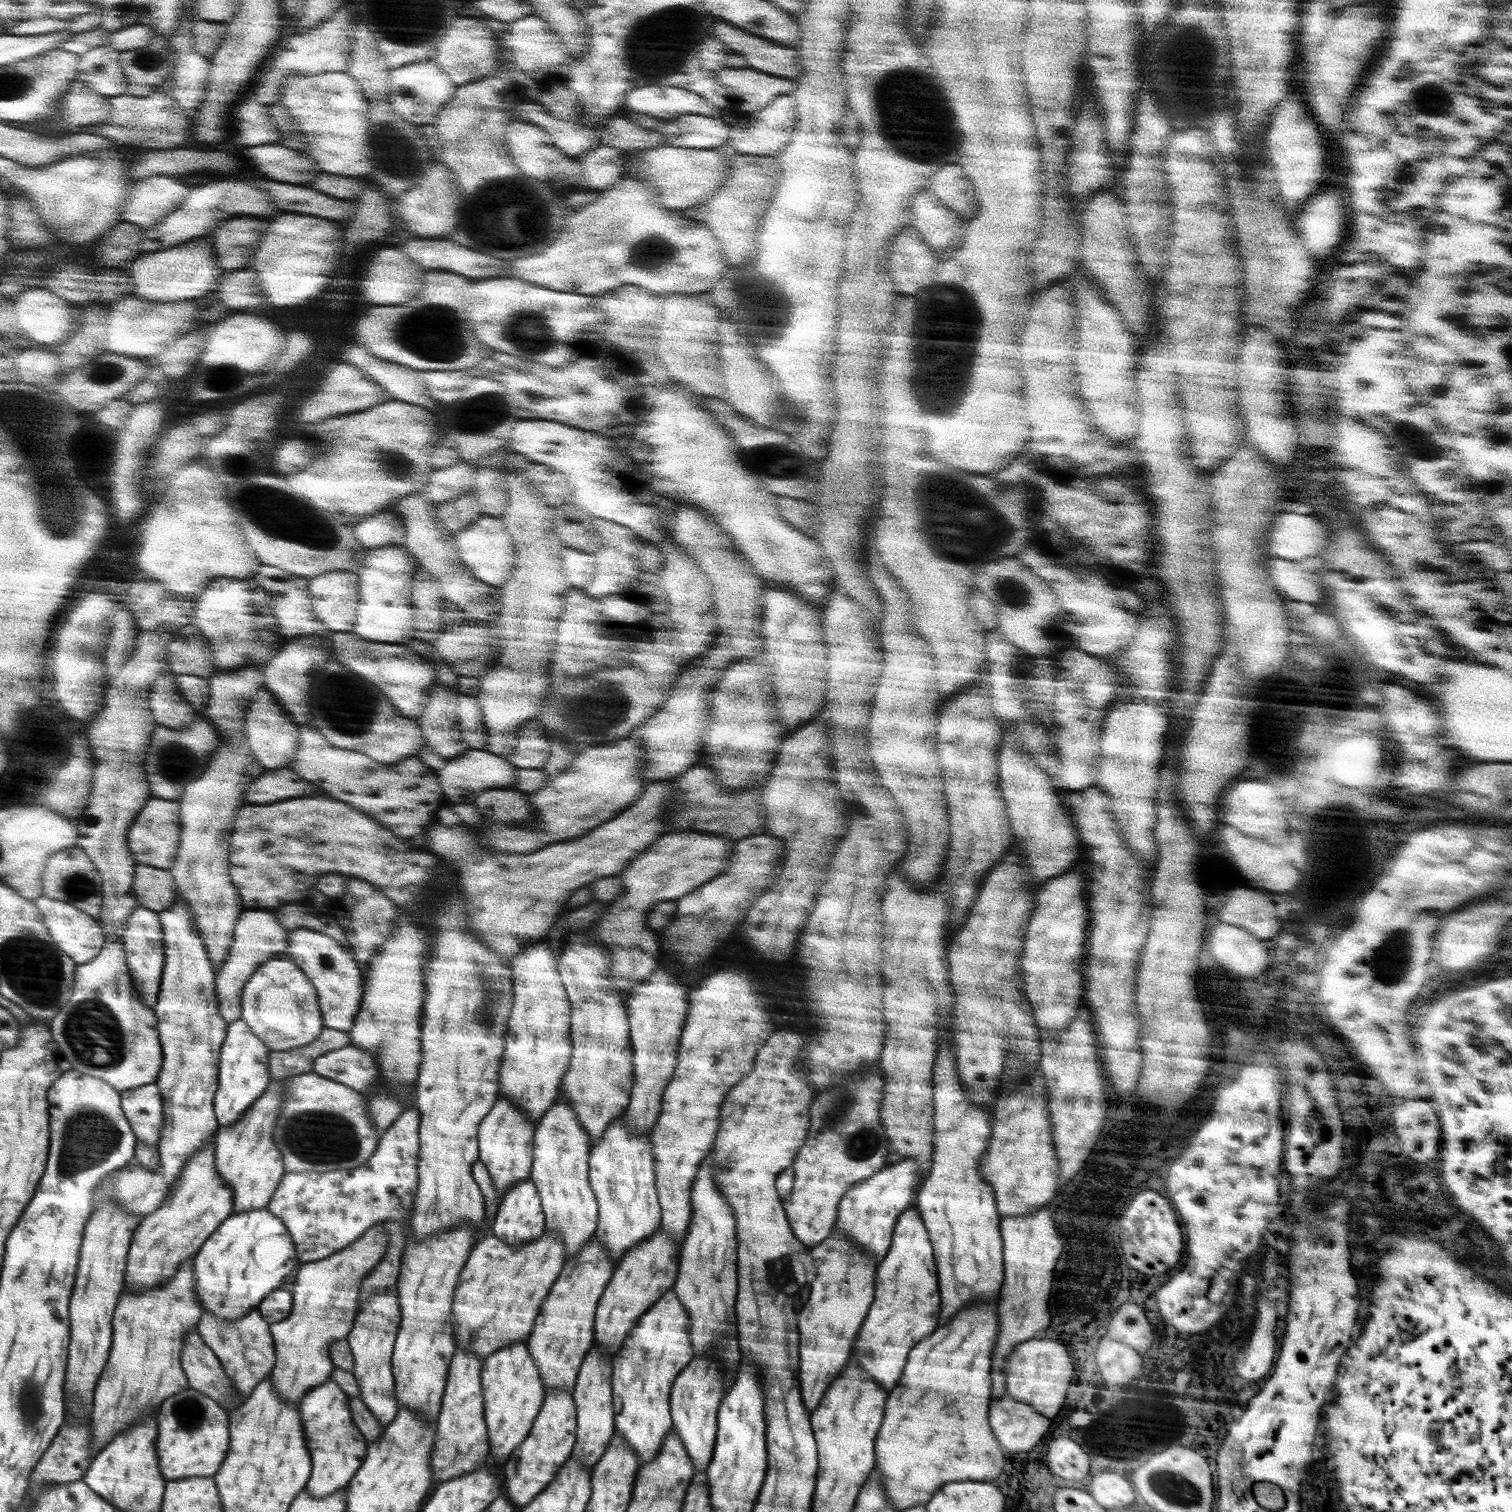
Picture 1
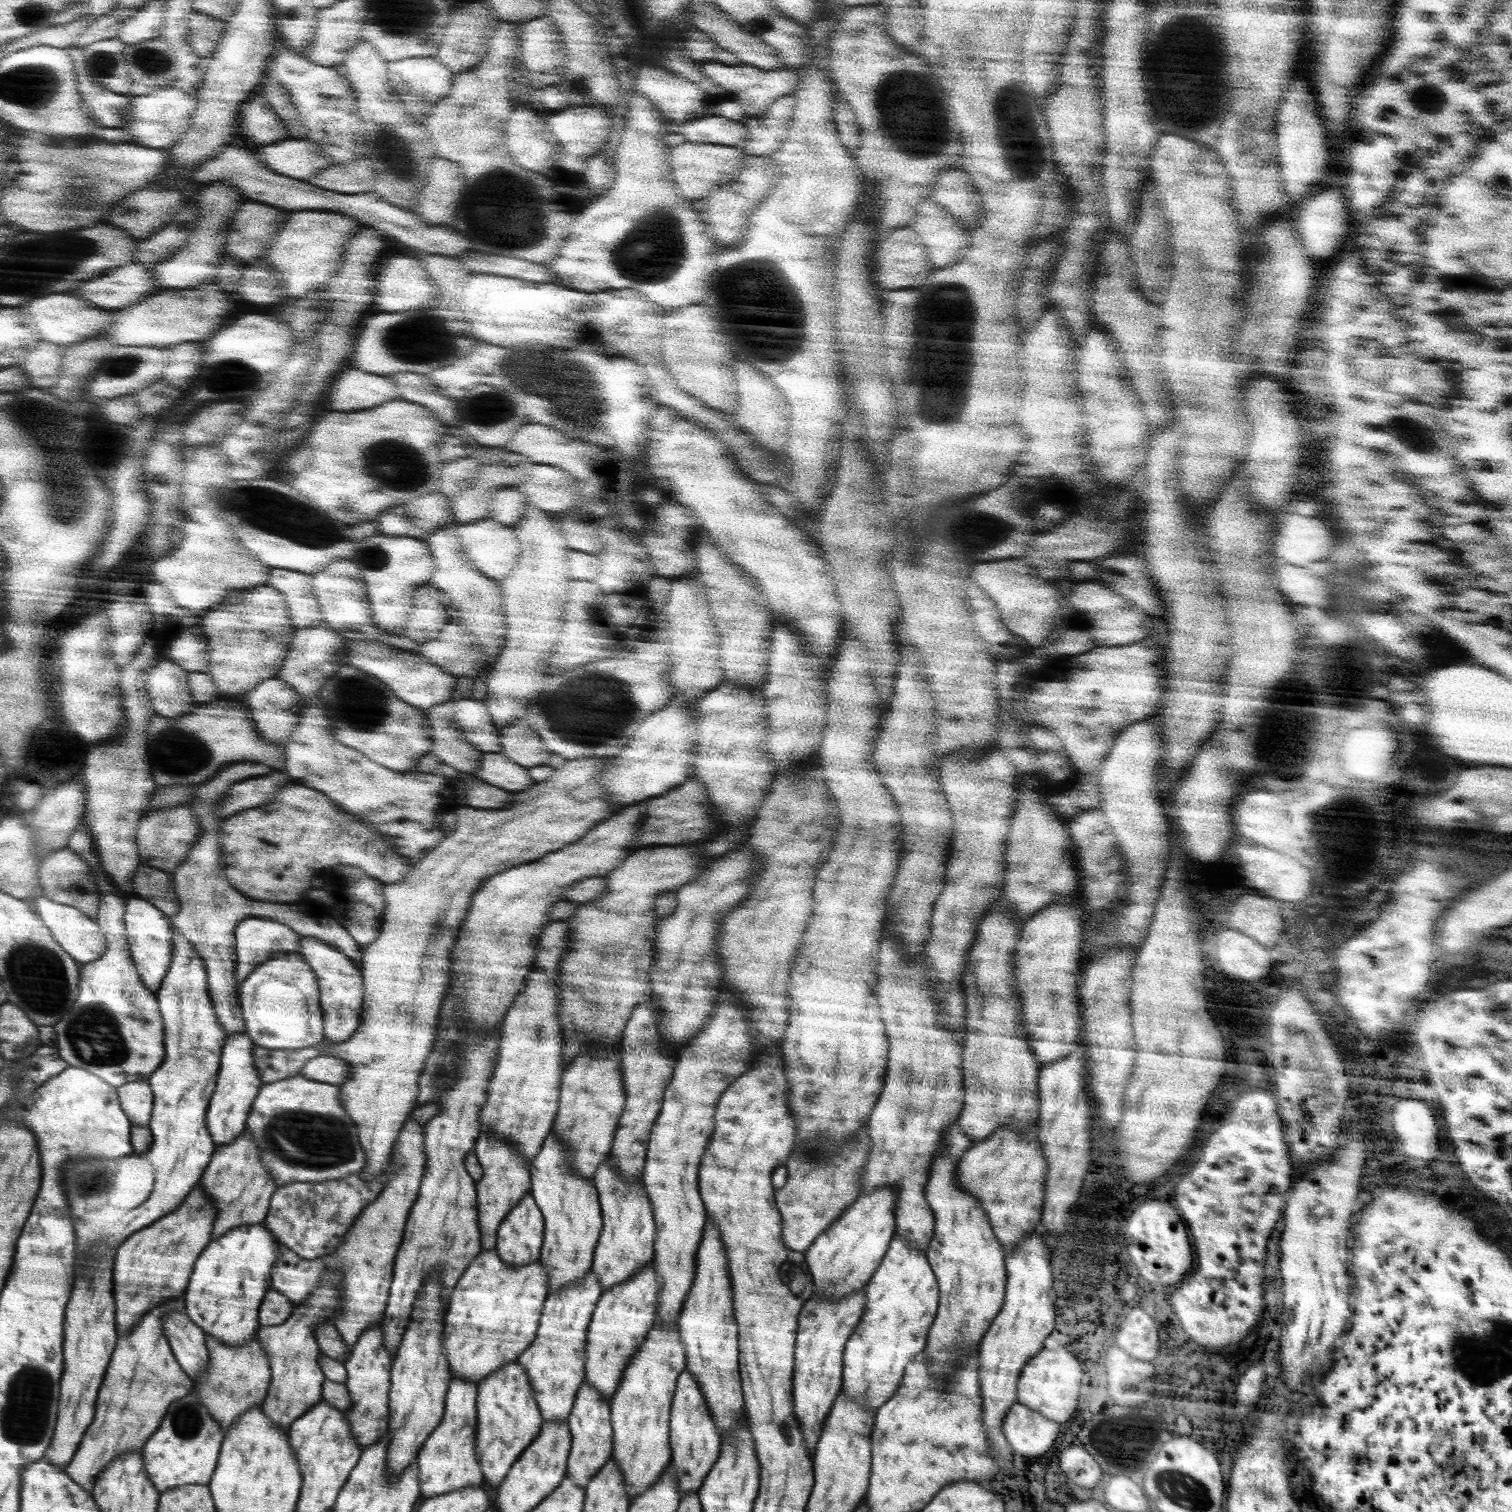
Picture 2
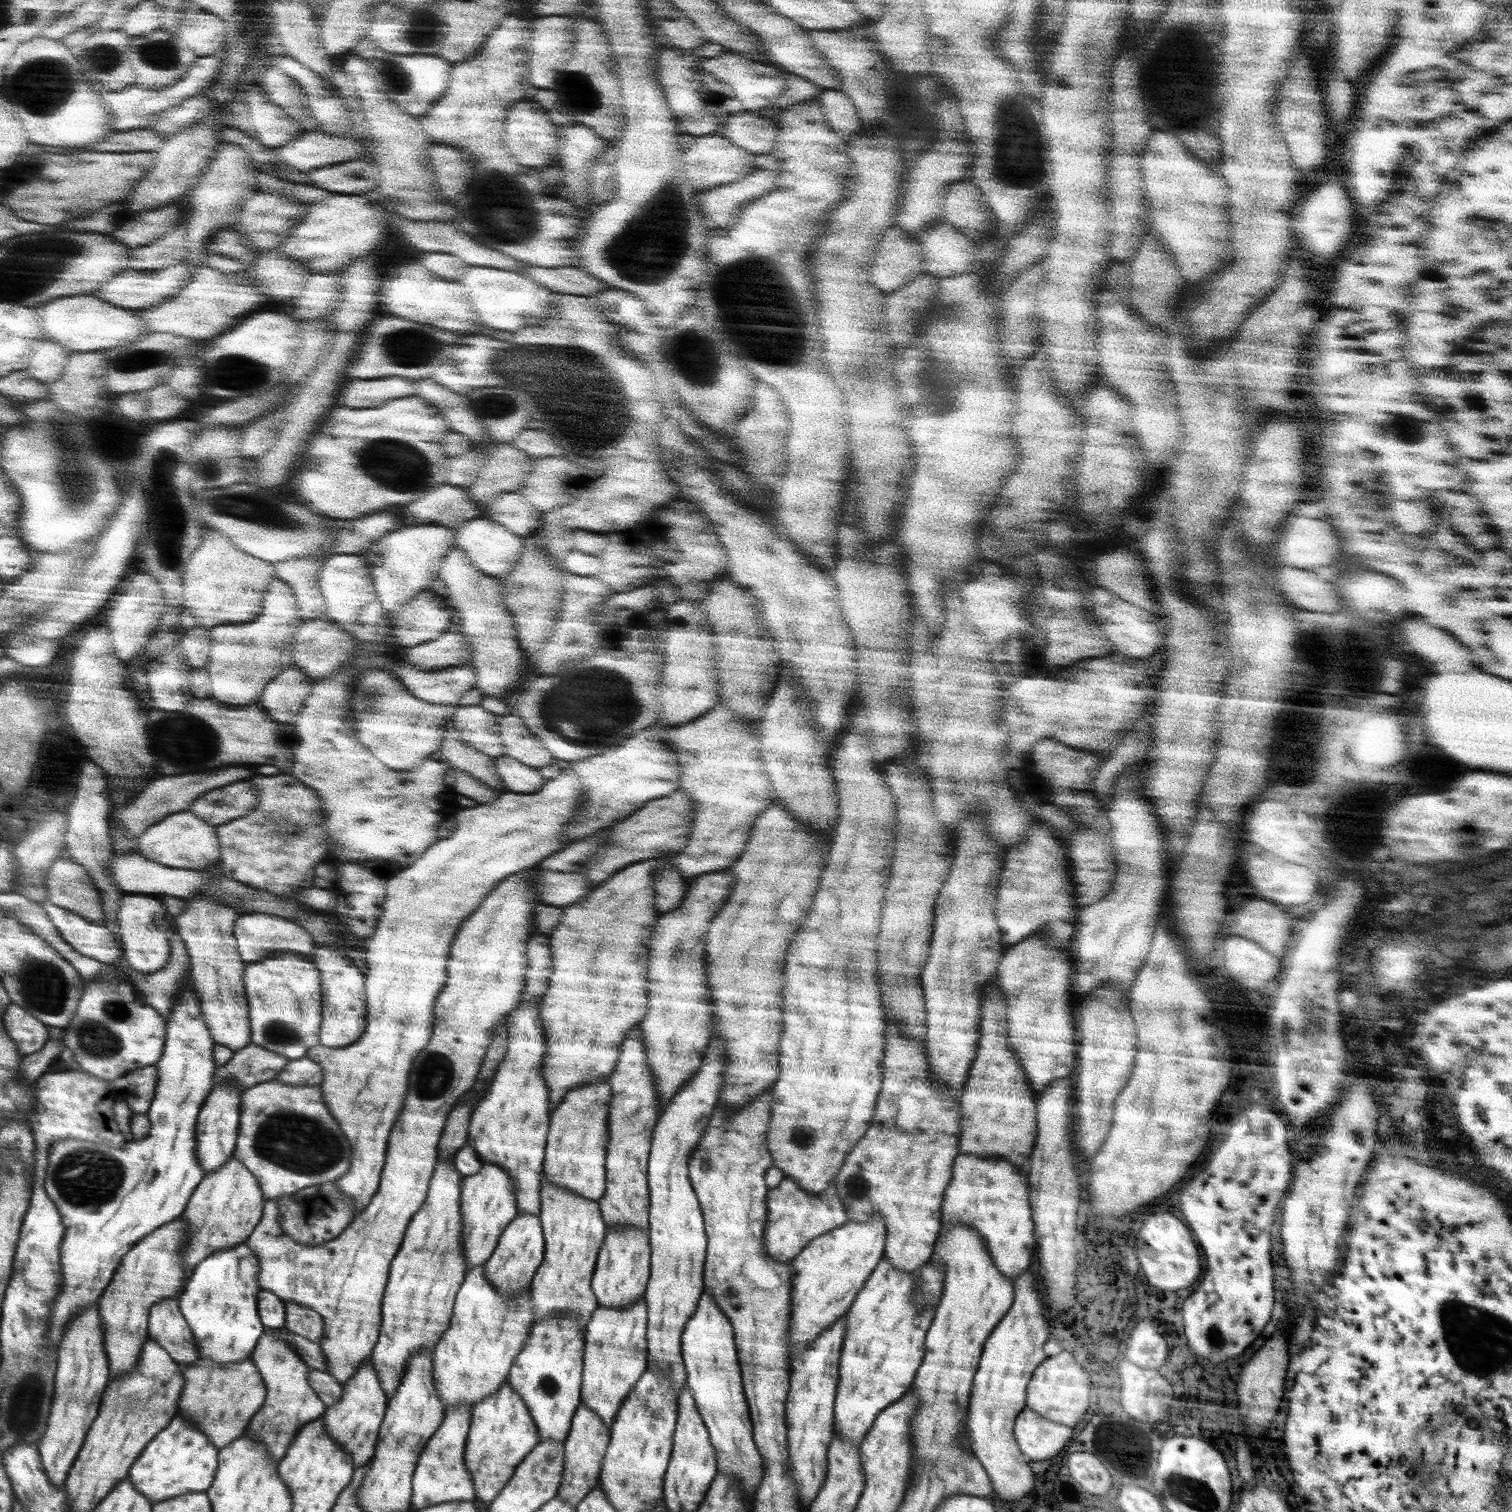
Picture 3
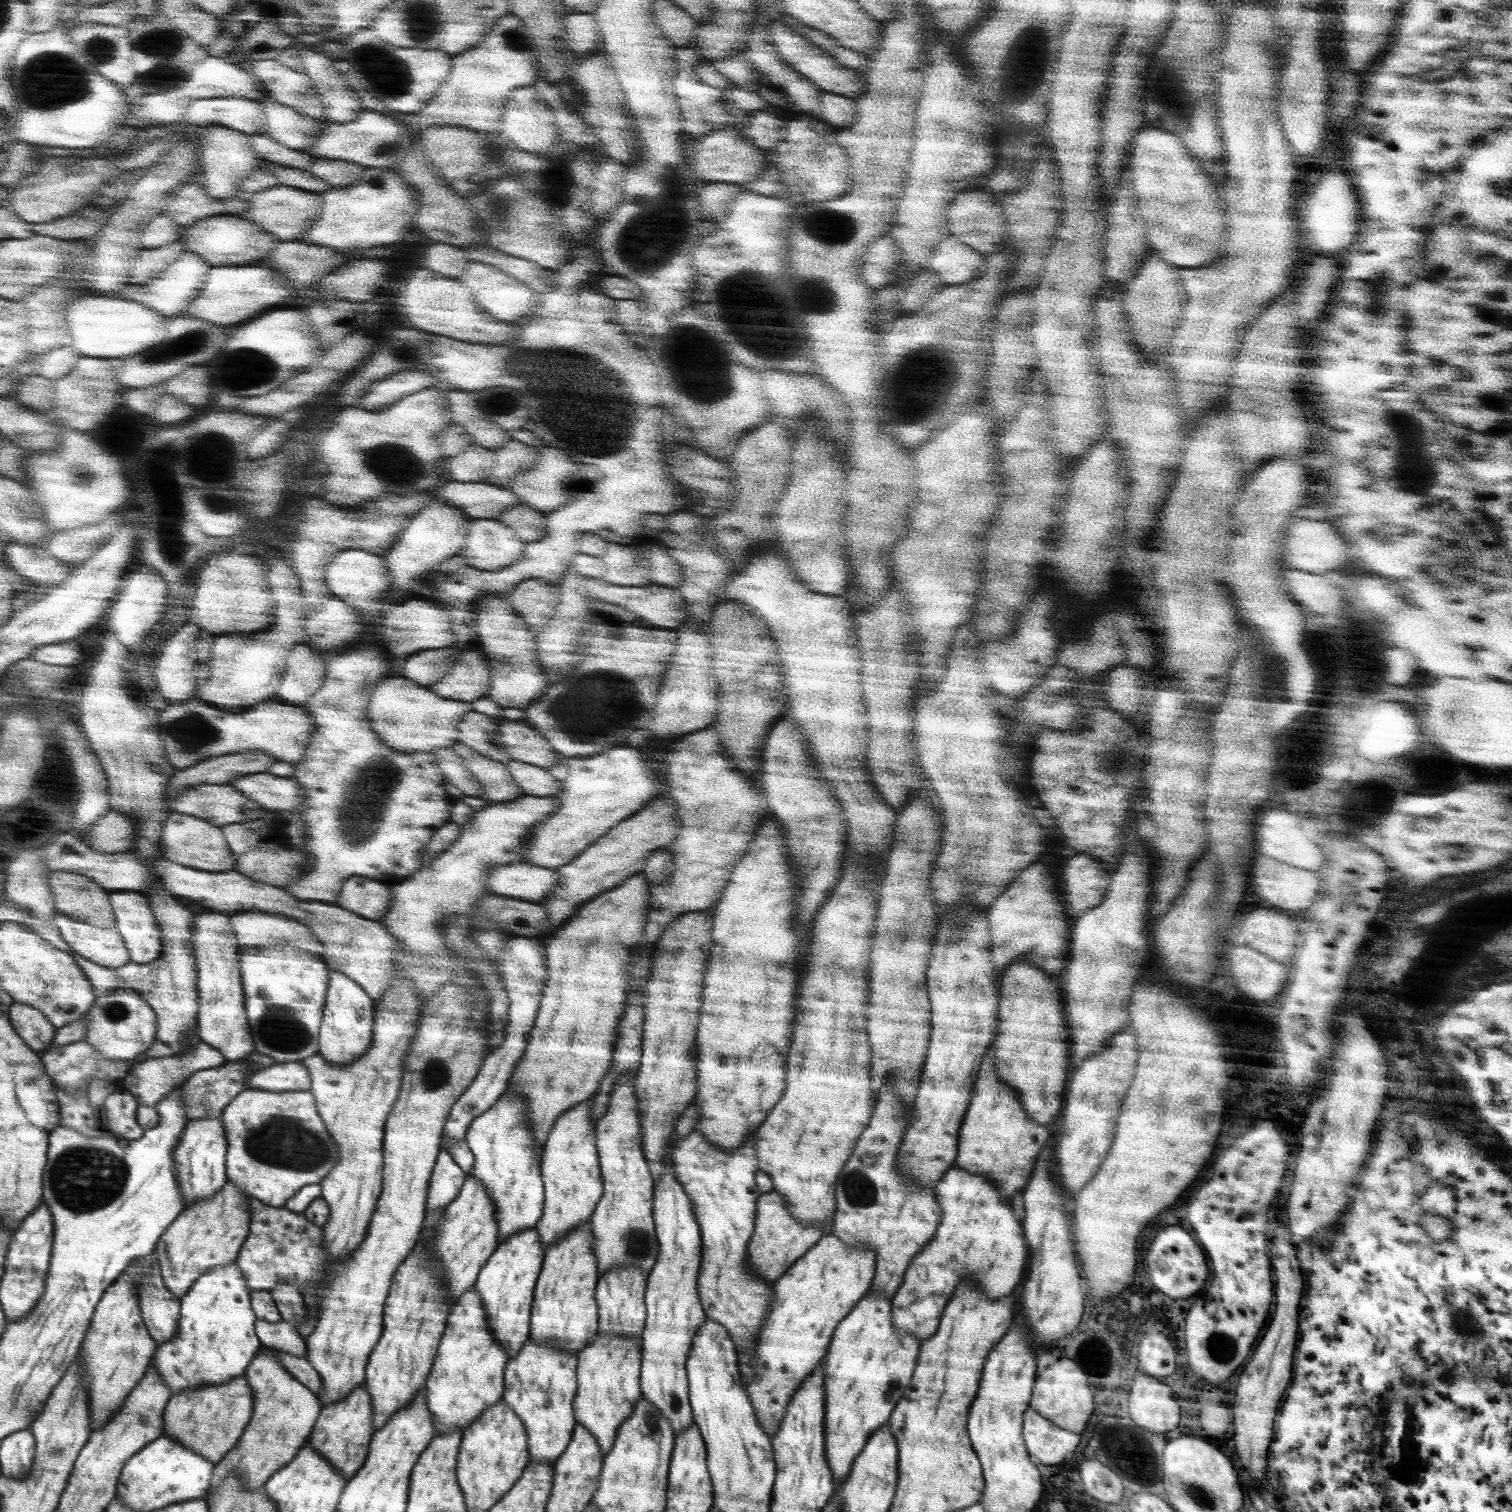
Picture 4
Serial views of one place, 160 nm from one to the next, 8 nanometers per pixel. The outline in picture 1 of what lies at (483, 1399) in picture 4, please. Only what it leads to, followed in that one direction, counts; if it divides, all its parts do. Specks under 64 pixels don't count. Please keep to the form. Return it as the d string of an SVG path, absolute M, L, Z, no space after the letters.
M543 1233L530 1244L514 1246L487 1237L473 1246L454 1294L453 1324L456 1348L472 1350L484 1361L498 1348L527 1340L541 1307L565 1266L565 1245L558 1233Z

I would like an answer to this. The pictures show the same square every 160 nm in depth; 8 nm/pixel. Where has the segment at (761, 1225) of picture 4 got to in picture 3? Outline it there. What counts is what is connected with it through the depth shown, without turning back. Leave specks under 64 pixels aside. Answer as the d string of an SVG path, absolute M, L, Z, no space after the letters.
M786 1177L783 1182L774 1188L770 1189L770 1228L766 1230L765 1251L769 1253L774 1260L778 1262L789 1262L800 1255L806 1246L820 1235L824 1235L828 1231L833 1231L835 1228L849 1222L848 1208L845 1207L844 1201L836 1192L836 1177L828 1185L828 1189L822 1194L810 1194L806 1190L798 1186L796 1180Z

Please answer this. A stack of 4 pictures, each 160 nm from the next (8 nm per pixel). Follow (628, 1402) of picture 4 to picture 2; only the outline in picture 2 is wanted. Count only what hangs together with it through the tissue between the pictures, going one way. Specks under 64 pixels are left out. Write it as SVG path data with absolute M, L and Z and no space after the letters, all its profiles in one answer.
M651 1262L643 1270L639 1270L633 1278L629 1278L629 1280L625 1280L625 1282L617 1284L613 1288L608 1288L608 1291L604 1291L604 1295L593 1312L592 1322L590 1322L588 1328L588 1346L585 1348L588 1353L588 1359L585 1362L585 1382L592 1388L598 1389L598 1392L601 1392L602 1396L609 1402L617 1392L619 1384L622 1383L624 1372L627 1370L631 1359L642 1347L649 1331L656 1323L658 1296L660 1294L661 1281L657 1280L657 1271L653 1262Z

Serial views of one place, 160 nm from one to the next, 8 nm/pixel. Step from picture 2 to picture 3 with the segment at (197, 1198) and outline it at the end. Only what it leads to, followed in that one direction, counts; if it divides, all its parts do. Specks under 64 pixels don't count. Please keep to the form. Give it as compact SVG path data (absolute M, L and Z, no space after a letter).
M178 1218L150 1233L150 1235L146 1235L146 1238L126 1255L117 1275L106 1290L101 1303L101 1315L105 1328L106 1350L109 1352L111 1362L111 1381L137 1368L139 1359L143 1350L145 1350L147 1338L149 1338L148 1314L152 1310L153 1304L160 1302L160 1300L168 1300L179 1296L184 1290L186 1278L183 1271L183 1248L185 1247L185 1240L187 1239L185 1236L188 1235L188 1230L190 1229L186 1227L186 1221Z

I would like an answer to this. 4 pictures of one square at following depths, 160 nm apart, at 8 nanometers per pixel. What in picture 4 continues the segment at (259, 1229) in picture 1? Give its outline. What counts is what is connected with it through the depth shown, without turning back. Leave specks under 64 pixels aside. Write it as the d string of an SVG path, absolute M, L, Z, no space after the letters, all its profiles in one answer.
M236 1261L202 1274L180 1300L179 1332L158 1346L152 1358L170 1392L174 1395L243 1376L262 1344L256 1333L258 1318L252 1307L252 1292Z

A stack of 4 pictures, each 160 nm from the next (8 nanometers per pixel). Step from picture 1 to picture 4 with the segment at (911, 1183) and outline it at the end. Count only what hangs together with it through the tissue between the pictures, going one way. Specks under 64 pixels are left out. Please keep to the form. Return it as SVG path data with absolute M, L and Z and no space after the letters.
M830 1232L773 1283L774 1304L770 1305L769 1315L762 1323L756 1346L751 1353L741 1351L738 1347L742 1376L747 1382L746 1388L749 1389L749 1395L752 1397L757 1420L770 1438L777 1436L785 1418L787 1406L797 1394L799 1386L813 1374L815 1368L828 1354L829 1344L832 1342L838 1324L862 1301L862 1297L872 1286L873 1279L876 1278L876 1258L873 1246L869 1244L850 1246Z

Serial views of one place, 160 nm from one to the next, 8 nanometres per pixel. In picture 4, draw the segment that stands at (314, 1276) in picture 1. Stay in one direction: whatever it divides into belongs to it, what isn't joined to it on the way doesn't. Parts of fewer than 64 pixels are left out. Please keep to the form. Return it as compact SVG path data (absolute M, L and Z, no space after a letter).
M271 1349L258 1351L244 1375L253 1392L254 1410L237 1445L218 1462L218 1468L214 1468L210 1486L202 1496L204 1499L209 1498L209 1490L221 1486L231 1472L235 1472L249 1490L265 1486L306 1445L323 1409L316 1393L292 1376Z

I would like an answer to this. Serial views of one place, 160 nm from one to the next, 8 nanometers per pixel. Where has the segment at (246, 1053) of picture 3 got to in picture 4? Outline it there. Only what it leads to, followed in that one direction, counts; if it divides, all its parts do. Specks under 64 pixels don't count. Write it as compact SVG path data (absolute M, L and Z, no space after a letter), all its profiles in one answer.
M257 1050L247 1058L240 1060L226 1061L223 1065L212 1067L206 1070L195 1072L186 1079L181 1086L181 1101L185 1104L186 1118L188 1121L207 1116L221 1116L222 1111L228 1103L240 1092L246 1090L247 1080L255 1073L246 1069L247 1062L254 1062L259 1070L264 1070L269 1066L277 1064L270 1056L262 1056Z

